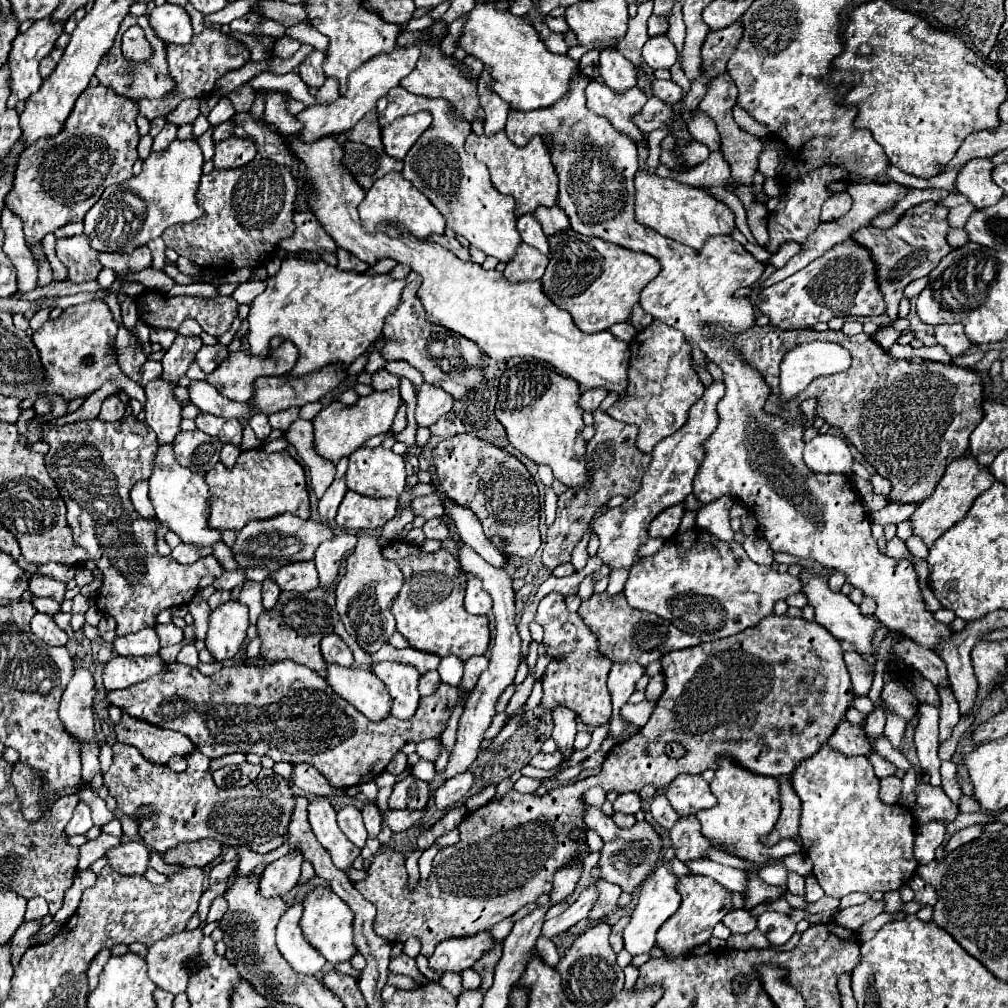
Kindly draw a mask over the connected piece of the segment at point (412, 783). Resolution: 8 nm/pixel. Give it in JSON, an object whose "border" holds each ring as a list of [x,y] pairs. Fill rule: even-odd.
{"border":[[[406,776],[400,782],[396,782],[388,798],[388,806],[392,810],[422,810],[426,802],[428,802],[428,782],[416,780],[414,776]]]}

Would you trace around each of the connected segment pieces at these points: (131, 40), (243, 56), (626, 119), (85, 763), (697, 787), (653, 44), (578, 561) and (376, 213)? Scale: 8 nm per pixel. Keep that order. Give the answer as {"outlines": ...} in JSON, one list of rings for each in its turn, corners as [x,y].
{"outlines":[[[[132,26],[122,36],[122,52],[126,58],[134,62],[144,62],[152,56],[150,42],[144,38],[144,30],[140,26]]],[[[206,28],[202,34],[194,36],[190,44],[184,44],[184,46],[166,44],[166,60],[168,60],[168,72],[176,88],[163,99],[144,98],[138,102],[138,112],[150,122],[158,116],[168,115],[186,98],[208,96],[214,90],[214,84],[218,78],[222,78],[230,70],[242,68],[250,60],[250,52],[242,42],[222,34],[218,28]]],[[[592,80],[586,88],[586,98],[588,98],[588,108],[592,112],[608,118],[612,126],[616,126],[616,130],[628,134],[634,142],[642,140],[642,132],[632,122],[634,112],[638,112],[646,102],[646,94],[642,90],[634,86],[624,94],[614,94],[610,86]]],[[[84,746],[80,754],[82,754],[82,780],[90,782],[100,770],[100,760],[98,760],[100,746]]],[[[680,774],[674,778],[666,788],[666,798],[680,816],[690,816],[716,804],[716,796],[710,792],[708,782],[702,776],[692,774]]],[[[654,36],[654,38],[648,38],[648,42],[644,44],[642,58],[652,70],[658,70],[658,68],[670,70],[678,60],[678,50],[668,36]]],[[[588,526],[588,530],[584,532],[584,538],[580,544],[576,544],[574,552],[572,552],[572,564],[576,568],[576,572],[580,572],[586,562],[588,562],[588,552],[586,552],[586,546],[588,546],[588,540],[590,540],[590,534],[592,534],[592,526]]],[[[392,172],[386,174],[384,178],[378,178],[374,186],[366,192],[366,198],[362,200],[358,210],[368,230],[374,230],[384,220],[402,224],[416,238],[426,238],[430,234],[444,234],[446,228],[444,216],[438,214],[436,206],[432,206],[432,202],[428,202],[428,198],[424,198],[424,194],[420,194],[420,190],[416,190],[406,178],[402,178],[400,172]]]]}

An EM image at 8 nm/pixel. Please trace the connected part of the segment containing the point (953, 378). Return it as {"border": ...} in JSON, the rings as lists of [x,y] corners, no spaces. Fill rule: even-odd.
{"border":[[[754,326],[736,336],[734,348],[770,384],[772,394],[766,402],[766,412],[776,412],[786,420],[804,424],[800,418],[800,402],[816,398],[816,416],[824,418],[832,428],[838,428],[874,470],[892,482],[892,502],[924,502],[934,492],[946,466],[966,456],[970,434],[984,416],[984,386],[978,372],[922,358],[892,358],[864,332],[846,336],[834,330],[784,332],[774,326]],[[812,340],[828,340],[848,348],[852,364],[840,374],[812,380],[796,400],[792,398],[792,402],[788,402],[790,406],[780,406],[780,362],[788,350]]]}

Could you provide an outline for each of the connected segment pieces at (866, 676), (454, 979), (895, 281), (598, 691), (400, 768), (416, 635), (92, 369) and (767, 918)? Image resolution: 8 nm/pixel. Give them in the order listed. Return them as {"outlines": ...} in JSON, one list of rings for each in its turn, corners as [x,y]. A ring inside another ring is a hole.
{"outlines":[[[[846,652],[844,662],[848,666],[850,678],[852,678],[852,694],[854,698],[858,696],[868,696],[872,688],[872,666],[858,654],[858,652]]],[[[448,970],[448,972],[444,972],[444,976],[442,976],[442,980],[440,980],[440,984],[452,994],[452,996],[460,996],[460,992],[462,992],[462,976],[460,976],[462,972],[452,972],[452,970]]],[[[924,202],[920,206],[910,208],[890,230],[880,228],[860,228],[854,238],[858,244],[868,248],[872,252],[872,258],[878,262],[878,284],[884,294],[886,302],[886,314],[890,316],[890,322],[898,318],[898,304],[902,300],[904,288],[918,278],[928,276],[934,266],[940,264],[940,258],[948,254],[948,242],[946,234],[950,230],[948,222],[948,208],[938,206],[934,202]]],[[[548,594],[540,600],[534,620],[544,630],[542,642],[546,644],[546,654],[558,660],[546,666],[546,672],[542,678],[542,688],[544,688],[542,706],[552,712],[556,706],[564,704],[564,708],[574,710],[576,718],[580,718],[584,724],[594,728],[610,722],[612,702],[610,702],[606,678],[608,678],[612,662],[604,658],[604,654],[600,654],[598,640],[590,632],[590,628],[584,624],[580,614],[568,612],[562,594]]],[[[398,752],[398,754],[392,758],[392,762],[386,766],[386,772],[394,774],[394,776],[400,776],[400,774],[406,770],[406,766],[408,766],[408,762],[406,762],[406,754]]],[[[392,542],[382,550],[384,558],[396,562],[404,574],[404,586],[392,604],[396,630],[416,650],[444,656],[458,656],[466,662],[472,656],[482,656],[490,644],[490,628],[486,616],[472,616],[464,610],[466,574],[460,570],[458,560],[444,548],[426,554],[420,546],[408,542]]],[[[100,300],[70,306],[62,312],[60,318],[48,320],[42,328],[34,330],[32,342],[38,348],[40,362],[44,366],[44,380],[46,380],[46,386],[40,390],[38,398],[34,400],[34,412],[38,416],[44,416],[52,410],[52,396],[60,396],[64,402],[76,398],[88,398],[108,380],[120,382],[130,398],[136,398],[142,404],[146,402],[144,390],[128,376],[124,376],[124,372],[120,372],[120,366],[114,358],[116,332],[118,332],[118,324],[114,322],[110,308]]],[[[778,912],[760,914],[758,916],[758,928],[766,934],[766,938],[774,946],[786,944],[792,938],[792,934],[796,932],[796,924],[790,920],[790,916],[778,914]]]]}

